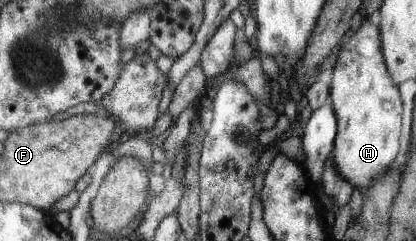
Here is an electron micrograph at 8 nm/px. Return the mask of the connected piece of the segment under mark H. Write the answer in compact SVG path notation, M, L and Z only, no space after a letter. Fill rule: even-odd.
M362 19L362 25L340 47L331 70L329 100L337 119L333 170L362 193L394 163L400 141L400 97L384 61L379 28Z

